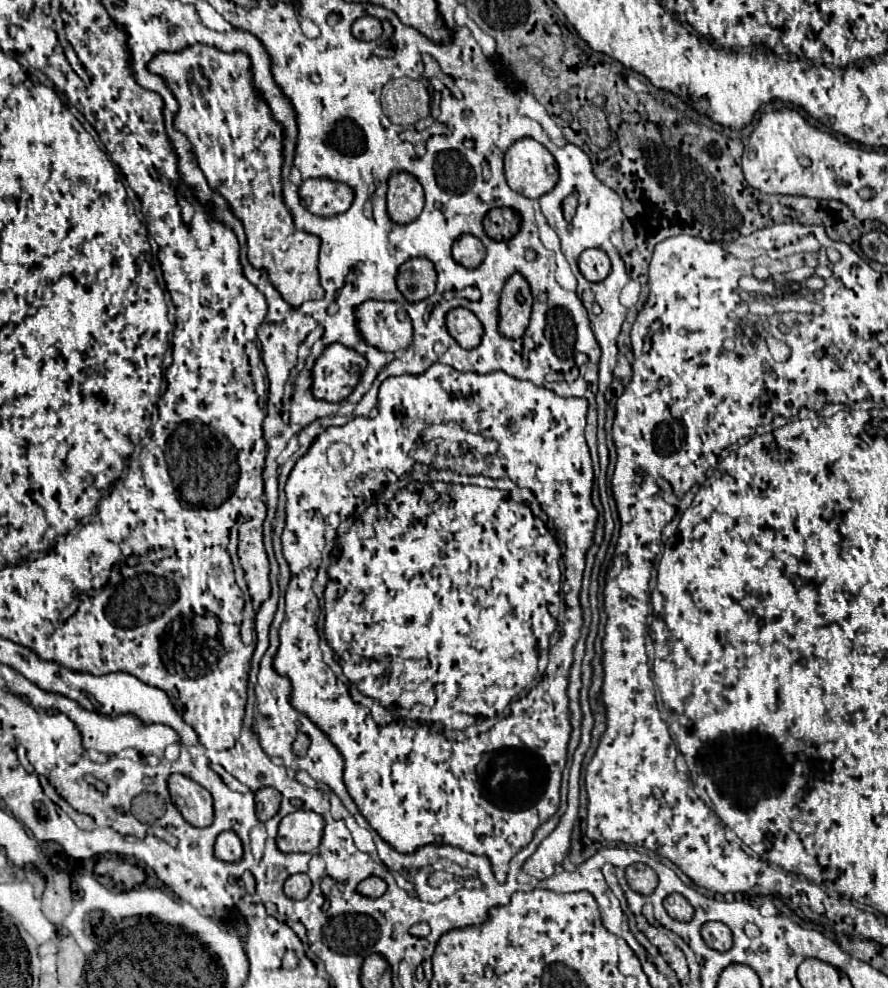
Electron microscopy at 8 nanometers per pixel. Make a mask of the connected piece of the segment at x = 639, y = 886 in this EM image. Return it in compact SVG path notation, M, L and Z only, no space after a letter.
M643 863L631 865L625 871L625 875L627 875L629 887L633 891L641 893L641 895L651 895L655 891L655 887L657 887L657 875L655 875L655 871L651 867L643 865Z

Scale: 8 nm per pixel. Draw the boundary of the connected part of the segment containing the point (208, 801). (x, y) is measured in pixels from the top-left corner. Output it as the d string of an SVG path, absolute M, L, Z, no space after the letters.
M185 775L169 777L169 793L173 805L179 809L183 819L193 827L207 827L213 823L213 799L207 789Z

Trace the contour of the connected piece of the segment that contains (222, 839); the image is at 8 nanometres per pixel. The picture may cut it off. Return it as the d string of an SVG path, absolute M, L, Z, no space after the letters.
M223 831L215 841L215 857L221 861L239 861L241 855L241 839L233 831Z

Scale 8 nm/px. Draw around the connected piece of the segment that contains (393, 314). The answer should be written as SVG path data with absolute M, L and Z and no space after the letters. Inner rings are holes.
M375 299L363 301L355 309L355 321L365 343L379 351L399 353L413 341L411 319L401 303Z

